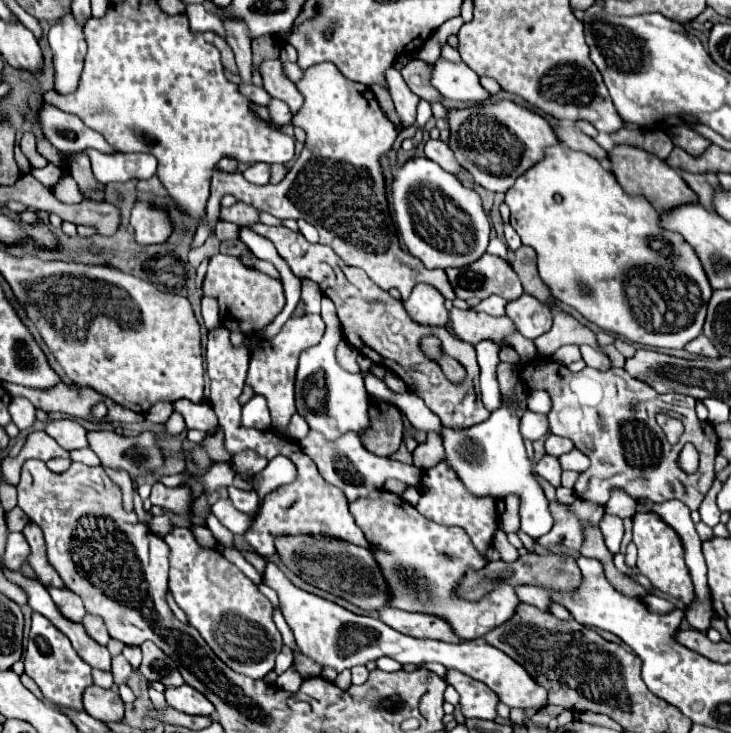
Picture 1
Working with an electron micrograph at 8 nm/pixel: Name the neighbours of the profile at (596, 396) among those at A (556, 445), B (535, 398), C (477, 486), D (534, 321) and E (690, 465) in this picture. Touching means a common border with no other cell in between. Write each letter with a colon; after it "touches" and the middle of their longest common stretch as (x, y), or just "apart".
A: touches (564, 436)
B: touches (548, 394)
C: touches (525, 383)
D: apart
E: touches (698, 458)

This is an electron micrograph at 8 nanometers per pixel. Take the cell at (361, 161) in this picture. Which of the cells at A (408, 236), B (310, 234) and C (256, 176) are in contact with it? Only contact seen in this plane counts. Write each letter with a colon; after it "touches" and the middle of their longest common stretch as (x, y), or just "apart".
A: touches (400, 239)
B: touches (311, 224)
C: touches (252, 182)

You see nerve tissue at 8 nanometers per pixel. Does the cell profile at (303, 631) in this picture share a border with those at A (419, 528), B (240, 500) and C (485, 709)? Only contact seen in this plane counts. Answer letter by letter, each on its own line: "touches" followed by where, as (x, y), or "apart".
A: touches (475, 638)
B: apart
C: touches (476, 680)

